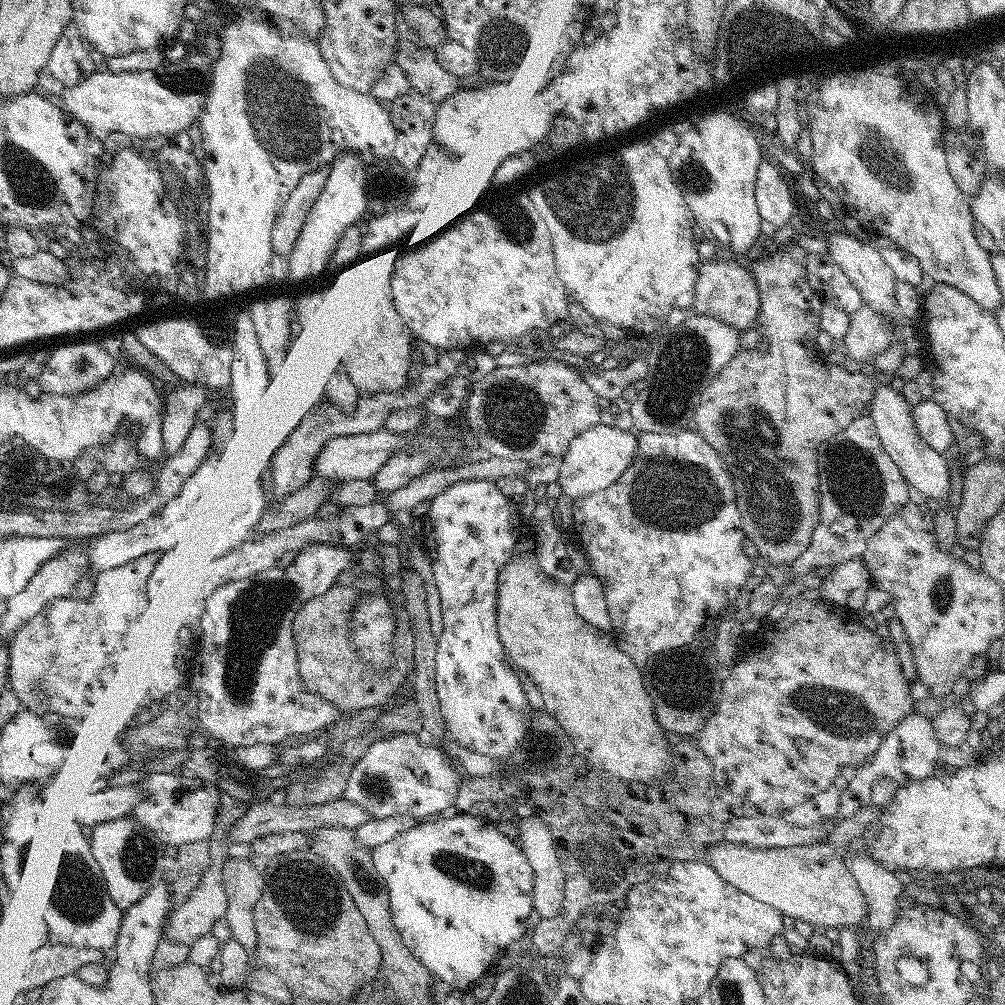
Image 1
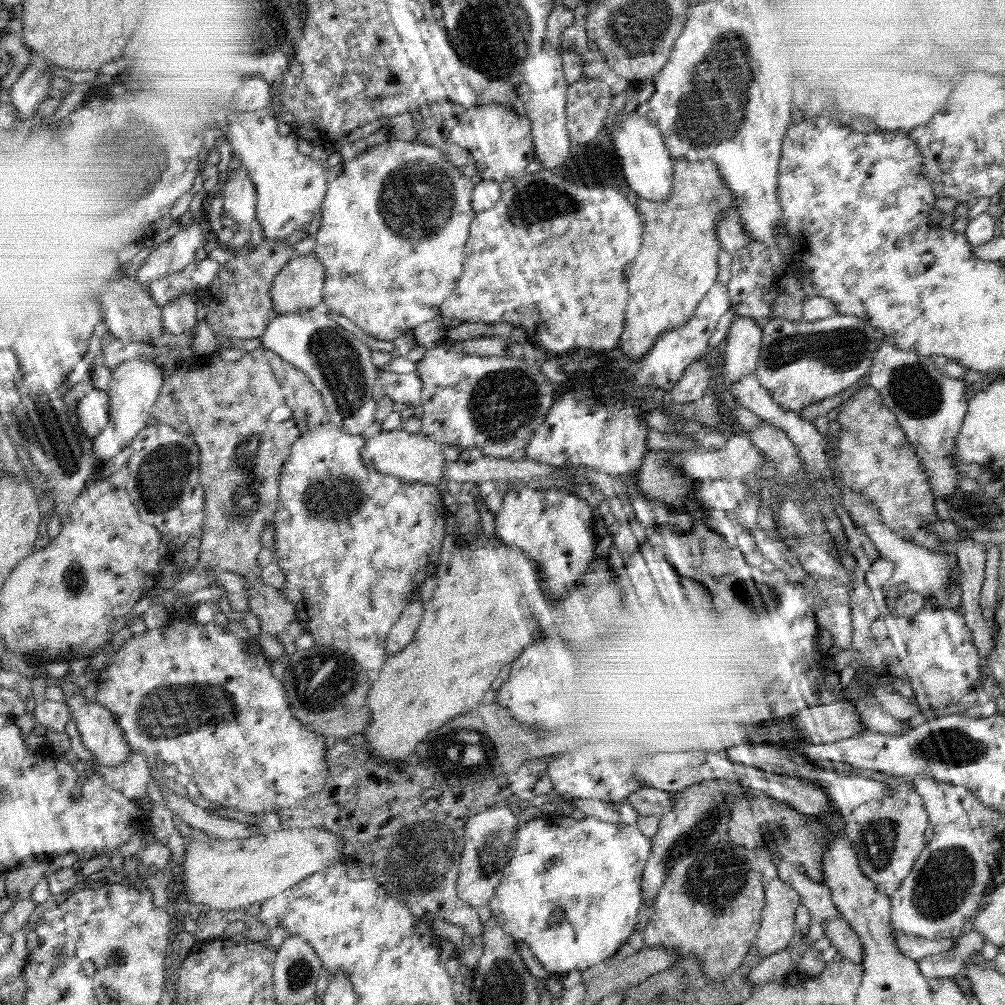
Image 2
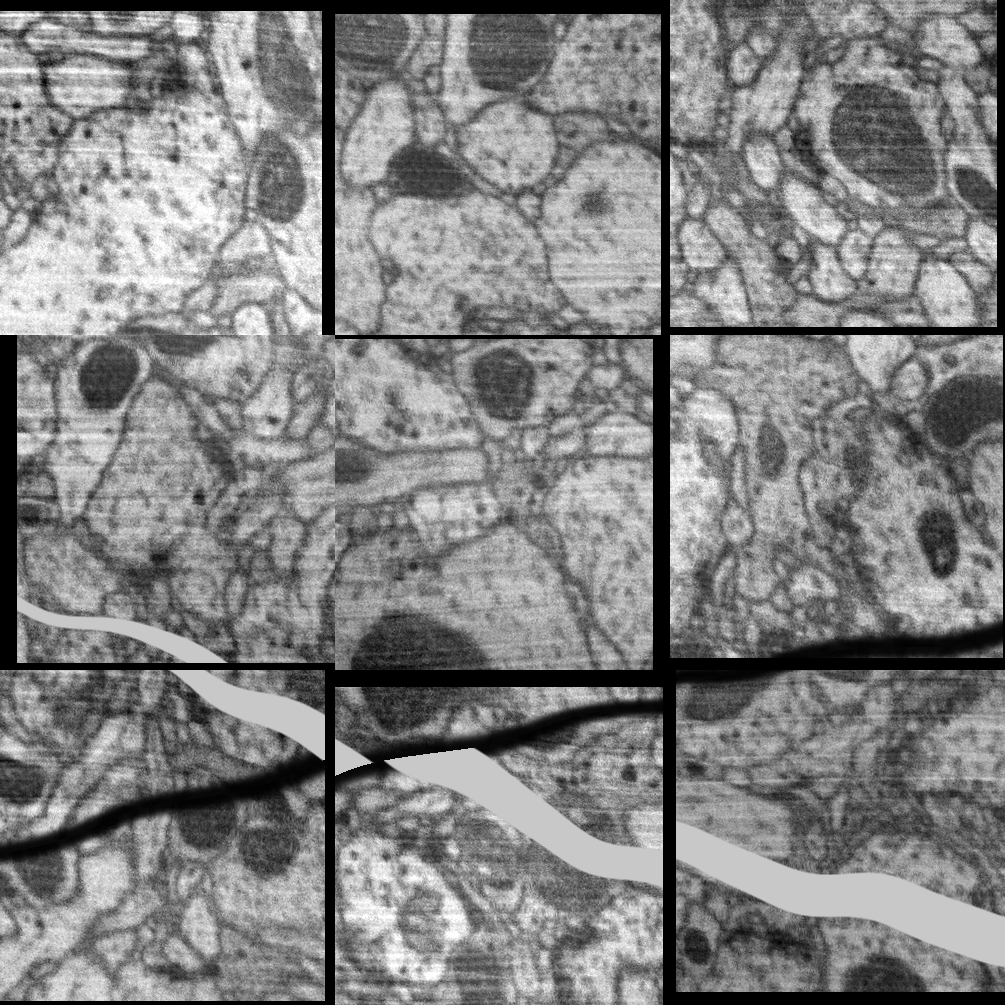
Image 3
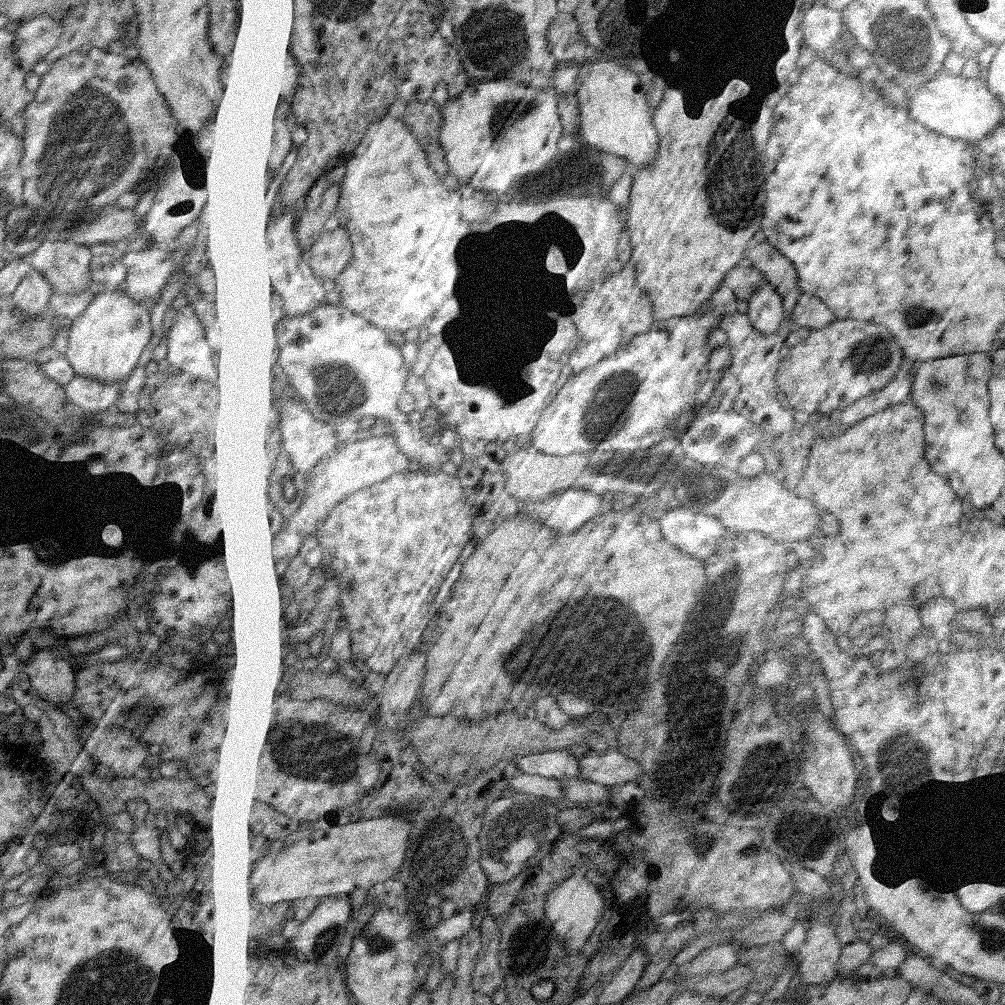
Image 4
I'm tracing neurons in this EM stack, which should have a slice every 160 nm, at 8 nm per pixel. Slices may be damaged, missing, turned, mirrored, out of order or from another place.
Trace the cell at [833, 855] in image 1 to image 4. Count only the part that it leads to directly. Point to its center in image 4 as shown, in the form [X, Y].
[338, 860]

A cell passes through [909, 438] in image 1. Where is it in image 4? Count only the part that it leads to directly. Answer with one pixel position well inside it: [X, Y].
[103, 344]

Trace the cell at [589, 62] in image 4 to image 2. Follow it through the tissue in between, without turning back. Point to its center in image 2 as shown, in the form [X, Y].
[647, 168]

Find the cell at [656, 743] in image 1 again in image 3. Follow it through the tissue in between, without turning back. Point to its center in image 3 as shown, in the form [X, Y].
[395, 636]

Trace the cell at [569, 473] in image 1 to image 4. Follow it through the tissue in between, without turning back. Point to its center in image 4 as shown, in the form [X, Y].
[341, 472]

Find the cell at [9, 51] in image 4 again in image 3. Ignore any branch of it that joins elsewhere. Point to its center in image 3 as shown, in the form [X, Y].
[973, 181]

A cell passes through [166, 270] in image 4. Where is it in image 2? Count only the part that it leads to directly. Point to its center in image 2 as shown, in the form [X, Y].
[179, 316]

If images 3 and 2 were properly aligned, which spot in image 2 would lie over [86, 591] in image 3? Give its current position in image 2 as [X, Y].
[939, 593]

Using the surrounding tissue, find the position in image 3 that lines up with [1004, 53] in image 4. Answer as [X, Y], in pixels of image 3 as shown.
[16, 34]

